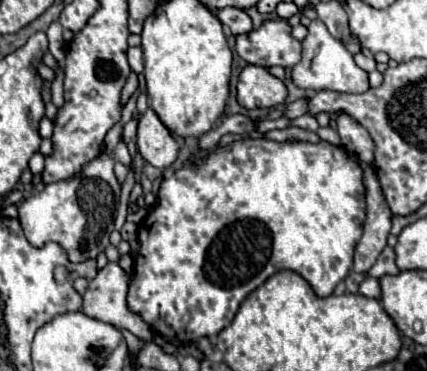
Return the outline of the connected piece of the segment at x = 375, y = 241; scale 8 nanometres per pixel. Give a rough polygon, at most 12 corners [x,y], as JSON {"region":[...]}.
{"region":[[364,168],[368,208],[354,254],[368,272],[386,246],[392,212],[376,172]]}

